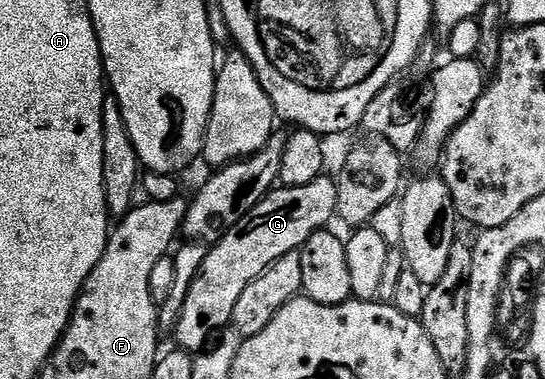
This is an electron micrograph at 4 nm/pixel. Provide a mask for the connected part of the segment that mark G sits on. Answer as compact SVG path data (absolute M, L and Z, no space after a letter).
M324 175L313 179L313 183L305 183L305 187L276 187L261 199L261 203L257 203L257 207L244 213L243 218L220 241L216 241L208 248L205 263L201 263L201 271L197 271L197 275L191 280L189 295L185 295L185 307L173 330L174 344L184 351L199 351L216 334L228 328L233 315L233 306L237 304L237 298L240 297L241 291L245 291L247 284L253 279L257 279L257 275L261 275L261 271L265 271L270 265L277 263L277 259L281 259L281 255L289 255L302 249L304 243L315 233L326 230L330 226L327 224L331 220L333 222L336 220L335 208L337 207L338 190L336 178Z

